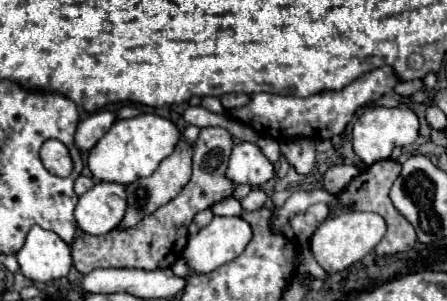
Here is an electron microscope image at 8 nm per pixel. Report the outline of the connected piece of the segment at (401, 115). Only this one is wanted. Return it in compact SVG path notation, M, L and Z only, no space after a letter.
M372 107L358 115L358 119L354 123L354 131L352 131L352 145L354 145L354 153L366 165L372 165L376 161L388 159L390 153L394 151L394 147L406 147L406 145L414 143L416 137L418 137L418 117L414 115L412 109L408 109L408 107L394 107L394 109Z

